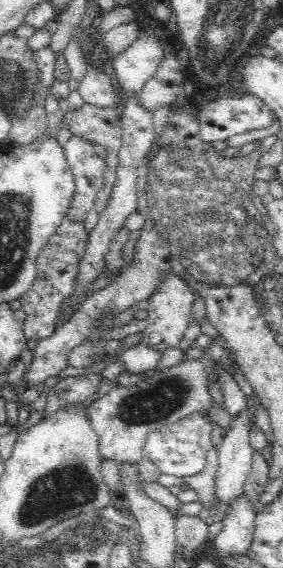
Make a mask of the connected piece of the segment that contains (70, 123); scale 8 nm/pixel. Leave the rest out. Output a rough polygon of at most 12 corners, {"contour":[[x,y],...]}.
{"contour":[[67,107],[57,132],[108,149],[95,212],[108,207],[122,145],[119,112]]}

